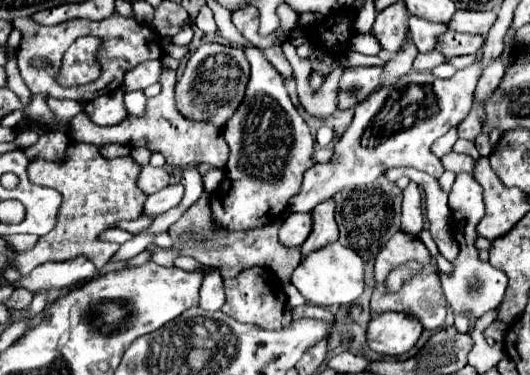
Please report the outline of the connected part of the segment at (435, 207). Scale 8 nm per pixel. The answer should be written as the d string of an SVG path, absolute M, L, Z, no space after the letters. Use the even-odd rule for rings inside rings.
M395 167L385 173L389 181L397 181L401 177L409 177L409 181L415 181L419 187L427 193L427 219L431 223L429 231L433 235L433 241L437 243L441 255L447 261L453 261L459 253L459 245L455 245L455 237L451 233L451 213L448 205L449 193L443 193L439 189L437 179L429 177L427 173L419 173L417 169L401 169Z

